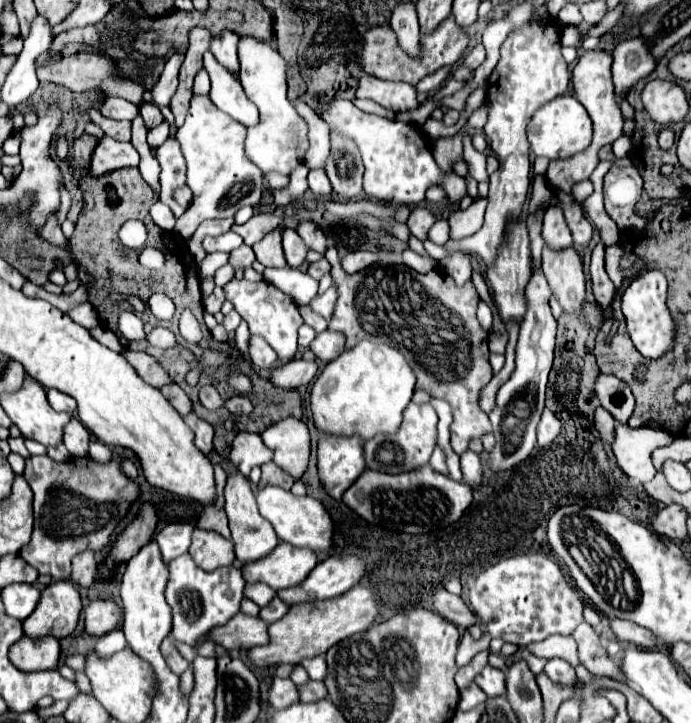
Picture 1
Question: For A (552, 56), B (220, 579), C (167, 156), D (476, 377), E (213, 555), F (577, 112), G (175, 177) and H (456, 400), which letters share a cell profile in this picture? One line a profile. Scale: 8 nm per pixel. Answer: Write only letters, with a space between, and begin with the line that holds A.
A
B
C G
D H
E
F

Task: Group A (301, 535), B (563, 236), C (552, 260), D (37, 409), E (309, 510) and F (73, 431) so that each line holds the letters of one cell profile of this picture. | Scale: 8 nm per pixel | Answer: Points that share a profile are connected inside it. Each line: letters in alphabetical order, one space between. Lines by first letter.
A E
B
C
D
F

